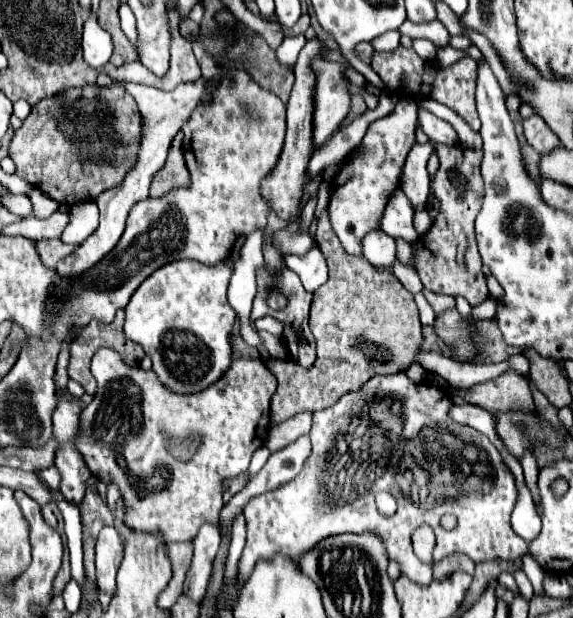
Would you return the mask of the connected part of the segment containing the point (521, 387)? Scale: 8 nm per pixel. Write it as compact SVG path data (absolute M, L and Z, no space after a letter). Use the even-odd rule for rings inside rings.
M507 369L497 379L473 385L471 389L451 389L453 405L479 405L491 411L521 409L531 411L533 397L529 391L529 379L513 369Z

